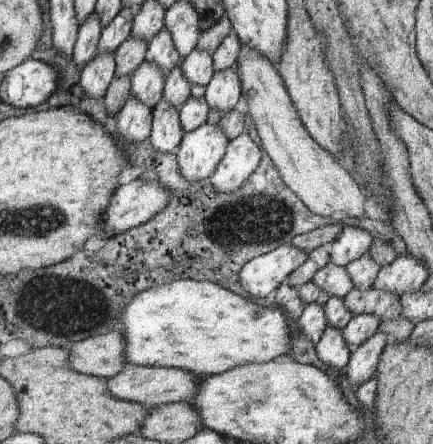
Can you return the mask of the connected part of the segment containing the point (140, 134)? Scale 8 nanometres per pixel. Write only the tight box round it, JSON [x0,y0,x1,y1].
[117,96,153,144]

